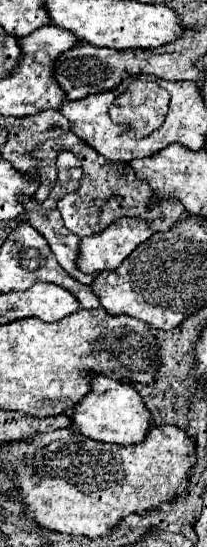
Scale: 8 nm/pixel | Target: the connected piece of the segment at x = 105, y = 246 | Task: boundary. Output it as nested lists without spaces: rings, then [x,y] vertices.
[[[122,217],[102,233],[82,237],[78,269],[82,273],[114,271],[140,243],[154,235],[142,219]]]

